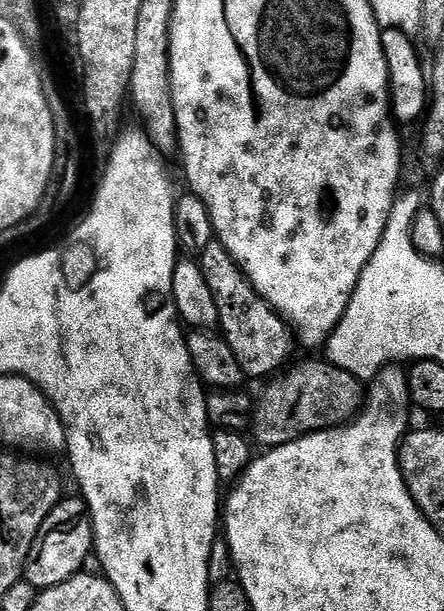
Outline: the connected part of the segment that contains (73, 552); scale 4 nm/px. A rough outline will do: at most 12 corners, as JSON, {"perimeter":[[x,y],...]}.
{"perimeter":[[61,500],[30,547],[38,591],[81,572],[93,553],[83,500]]}

